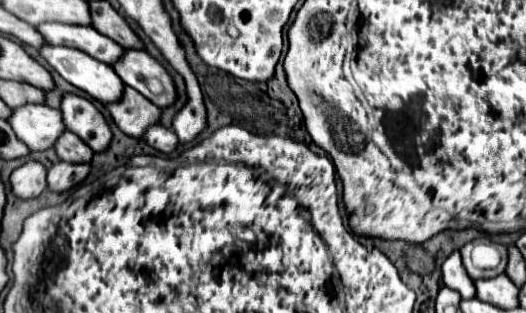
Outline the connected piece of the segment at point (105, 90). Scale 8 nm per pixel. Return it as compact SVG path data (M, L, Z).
M48 44L40 48L40 54L60 76L64 76L76 88L88 92L94 100L102 104L114 104L122 98L124 82L110 64L98 62L82 50L72 50L66 46Z

